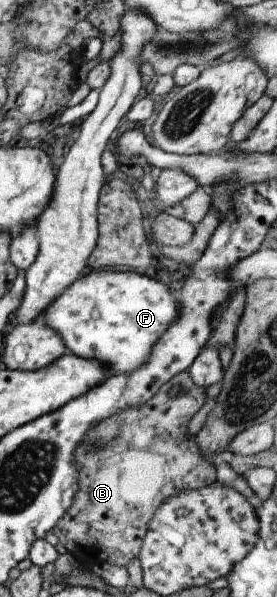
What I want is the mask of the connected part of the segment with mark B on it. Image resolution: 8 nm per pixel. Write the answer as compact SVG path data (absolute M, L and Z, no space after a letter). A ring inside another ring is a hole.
M188 371L180 372L173 376L170 382L165 383L159 388L155 396L147 400L145 404L141 404L141 406L137 406L137 408L127 408L127 410L122 410L119 414L113 414L113 416L105 418L105 420L99 420L99 422L95 424L95 428L91 428L85 435L85 438L81 440L81 444L79 444L75 452L75 458L73 458L73 462L75 462L75 466L77 466L79 471L79 490L77 490L77 494L75 494L71 506L67 508L67 512L65 512L63 518L55 524L51 533L53 541L60 541L61 544L65 546L66 552L70 552L74 557L78 557L78 564L81 567L92 569L93 565L98 566L99 564L115 564L117 566L126 567L133 558L139 556L143 538L147 532L147 524L149 524L149 521L155 515L161 502L165 502L165 500L171 498L173 494L185 492L185 484L189 484L189 482L195 478L195 474L199 474L199 486L201 486L201 488L207 486L207 484L217 482L215 475L216 468L211 459L203 458L203 454L201 454L201 450L199 450L199 444L197 444L196 436L190 435L188 429L189 420L191 420L191 418L195 416L195 413L199 412L205 405L205 402L209 400L205 390L205 388L197 386L197 384L193 382L193 378L191 378L191 374L189 374ZM173 386L183 386L183 392L179 394L178 398L171 398L171 396L169 396L169 390L171 390Z

